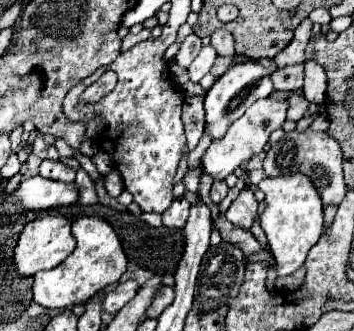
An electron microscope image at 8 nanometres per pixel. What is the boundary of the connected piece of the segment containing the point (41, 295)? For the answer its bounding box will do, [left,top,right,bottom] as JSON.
[33,216,127,308]

